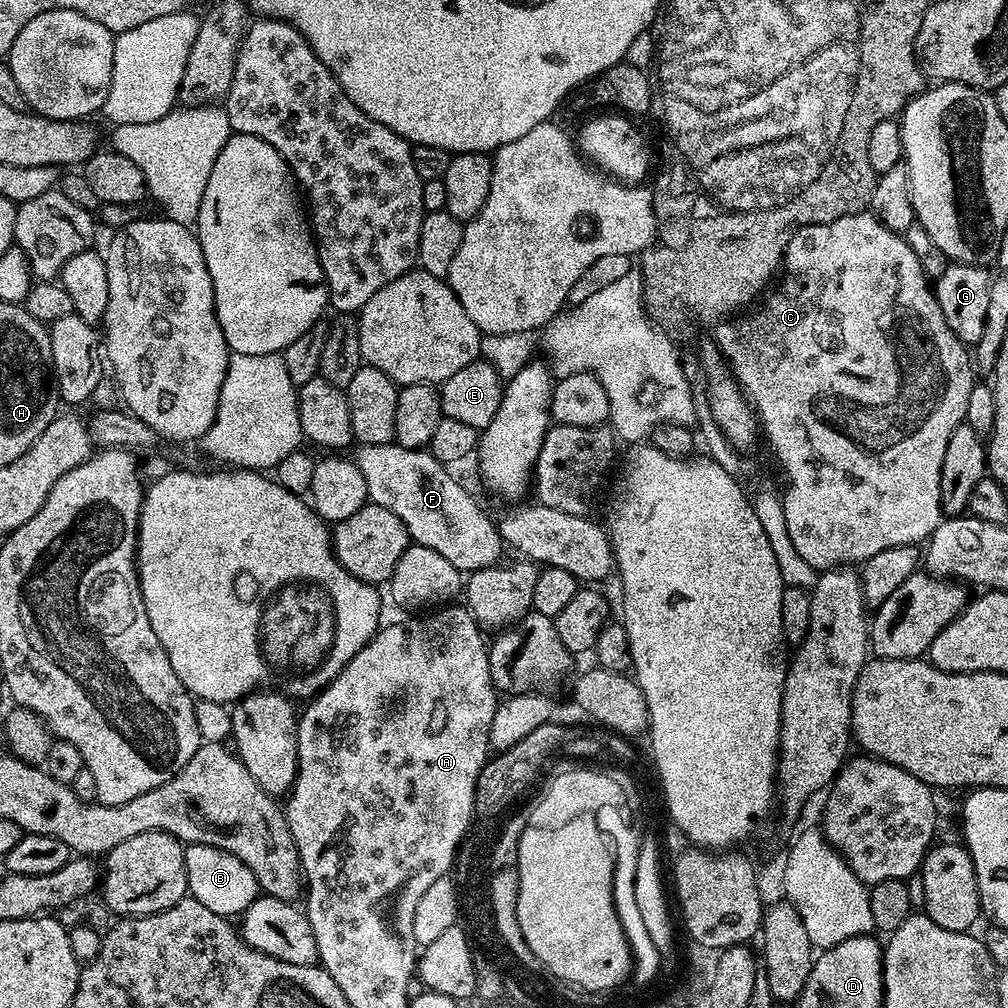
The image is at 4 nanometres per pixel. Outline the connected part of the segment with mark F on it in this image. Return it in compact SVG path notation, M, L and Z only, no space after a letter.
M395 442L390 444L362 444L355 449L354 459L358 470L366 478L369 501L378 506L386 506L390 514L398 514L398 518L406 526L409 537L415 543L436 550L446 558L461 574L471 574L480 568L489 568L497 563L506 551L500 529L495 519L491 520L480 509L480 504L451 476L449 469L440 464L432 456L431 451L418 448L403 448Z

